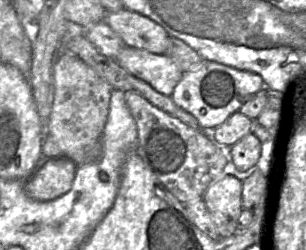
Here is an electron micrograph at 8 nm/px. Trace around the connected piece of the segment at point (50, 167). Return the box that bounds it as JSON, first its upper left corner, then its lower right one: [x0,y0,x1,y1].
[26,157,77,201]

